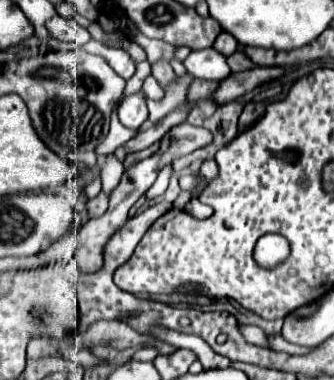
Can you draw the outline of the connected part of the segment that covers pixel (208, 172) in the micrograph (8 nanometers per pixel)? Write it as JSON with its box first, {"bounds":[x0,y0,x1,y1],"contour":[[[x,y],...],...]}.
{"bounds":[198,160,217,186],"contour":[[[205,160],[205,162],[201,164],[201,168],[199,168],[198,178],[200,182],[206,186],[217,176],[215,172],[217,172],[217,162],[215,162],[215,160]]]}

